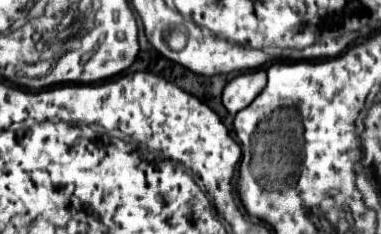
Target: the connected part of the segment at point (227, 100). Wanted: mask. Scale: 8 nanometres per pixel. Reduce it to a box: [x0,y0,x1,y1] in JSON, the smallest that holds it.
[222,71,266,115]

